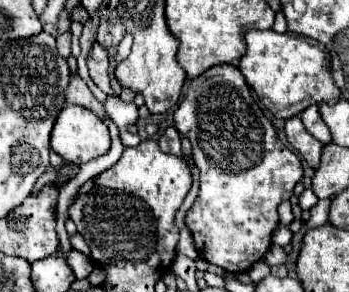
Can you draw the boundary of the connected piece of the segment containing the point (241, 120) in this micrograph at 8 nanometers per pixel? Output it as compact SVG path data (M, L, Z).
M233 65L211 67L201 77L193 79L173 117L179 135L191 141L193 161L199 169L199 195L185 213L185 225L189 231L231 231L231 251L199 251L199 257L229 273L249 271L271 247L273 231L279 225L277 207L293 195L293 187L301 181L301 161L293 151L283 149L273 125L263 115L257 101L253 101L243 75Z

